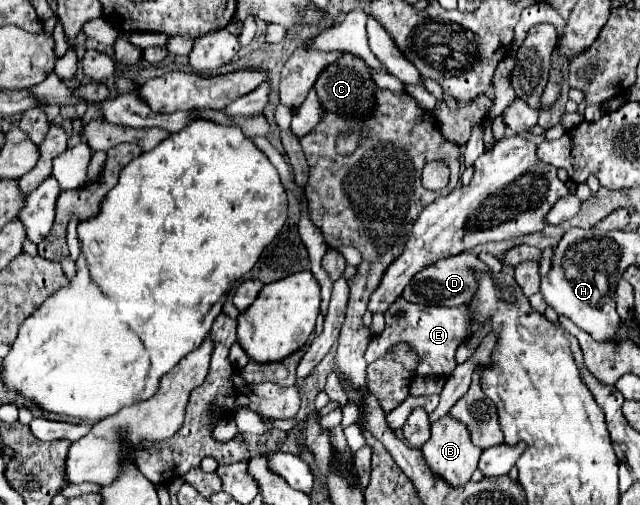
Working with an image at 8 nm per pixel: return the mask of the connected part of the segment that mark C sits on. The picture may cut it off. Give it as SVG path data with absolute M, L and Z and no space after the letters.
M339 52L339 58L319 74L317 82L313 84L313 90L317 92L317 98L325 112L333 112L333 114L345 116L345 118L371 116L373 108L377 104L375 102L377 86L371 76L371 66L363 58L353 56L351 52Z

